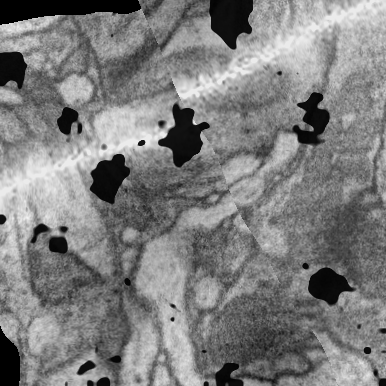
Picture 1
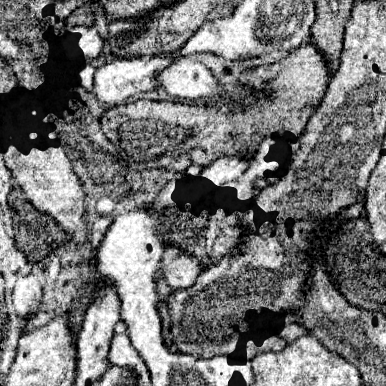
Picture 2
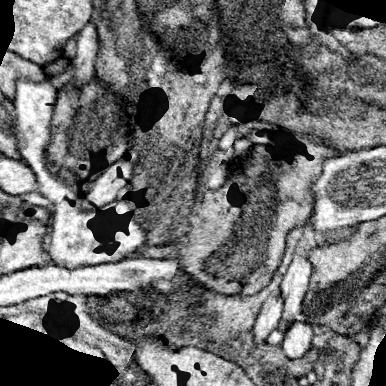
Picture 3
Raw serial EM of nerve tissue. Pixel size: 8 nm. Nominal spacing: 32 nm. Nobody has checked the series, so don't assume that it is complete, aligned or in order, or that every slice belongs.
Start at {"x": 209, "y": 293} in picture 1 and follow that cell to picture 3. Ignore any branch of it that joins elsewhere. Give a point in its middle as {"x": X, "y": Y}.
{"x": 102, "y": 190}

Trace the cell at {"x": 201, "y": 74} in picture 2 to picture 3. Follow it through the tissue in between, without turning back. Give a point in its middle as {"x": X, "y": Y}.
{"x": 293, "y": 286}

